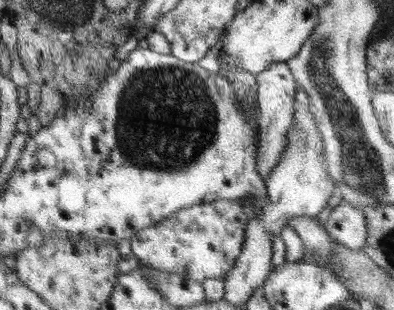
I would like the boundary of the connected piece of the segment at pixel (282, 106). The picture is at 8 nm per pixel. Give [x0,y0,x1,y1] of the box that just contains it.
[256,62,297,181]

